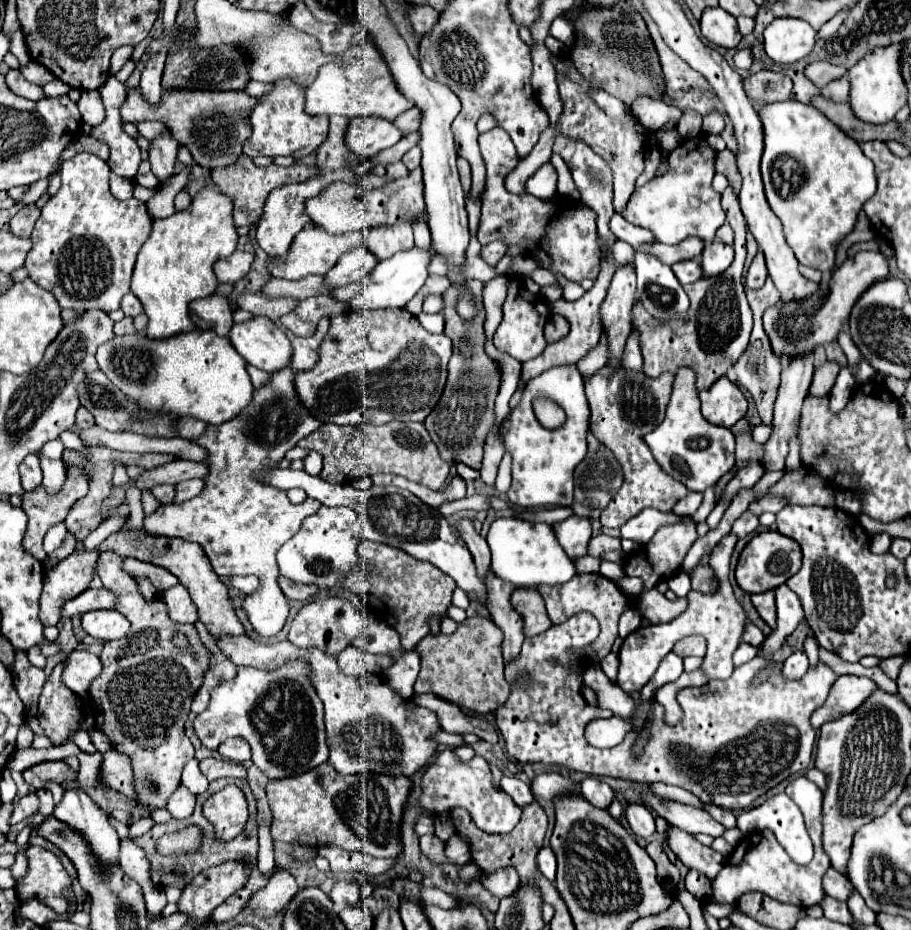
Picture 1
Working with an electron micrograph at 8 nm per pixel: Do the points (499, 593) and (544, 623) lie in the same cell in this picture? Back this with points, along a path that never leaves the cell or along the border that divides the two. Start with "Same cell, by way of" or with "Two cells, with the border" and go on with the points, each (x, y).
Two cells, with the border (515, 589), (511, 597), (511, 603), (524, 621), (523, 631), (527, 637)

